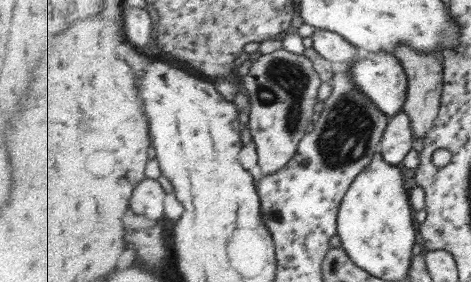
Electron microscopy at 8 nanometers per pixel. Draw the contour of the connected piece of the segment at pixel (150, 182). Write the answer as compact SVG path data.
M145 178L132 194L130 208L135 214L141 214L159 222L165 217L165 198L167 194L156 179Z

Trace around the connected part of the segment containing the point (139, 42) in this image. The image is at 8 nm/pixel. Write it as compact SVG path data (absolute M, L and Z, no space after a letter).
M125 6L124 33L132 46L142 50L148 42L155 38L153 18L143 8Z

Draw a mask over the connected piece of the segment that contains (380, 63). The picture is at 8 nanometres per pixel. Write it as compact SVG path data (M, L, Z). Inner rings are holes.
M359 47L357 61L349 66L352 68L353 82L357 84L357 88L361 88L361 92L365 92L365 96L369 96L381 112L385 112L389 118L392 118L404 110L404 104L408 99L408 73L394 53L371 52Z

